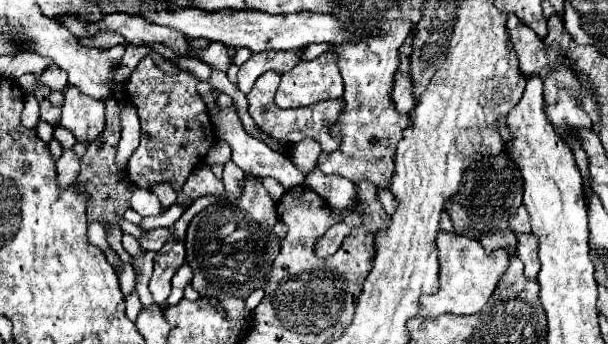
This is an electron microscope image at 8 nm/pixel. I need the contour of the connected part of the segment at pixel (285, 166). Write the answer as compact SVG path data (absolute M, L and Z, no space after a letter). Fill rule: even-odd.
M207 106L207 108L209 108L209 114L211 114L211 120L213 120L217 138L225 140L225 142L231 146L231 150L233 150L233 162L235 162L245 174L271 176L271 178L279 180L287 190L291 190L291 188L295 188L295 186L301 186L301 184L305 182L305 176L303 176L301 172L297 172L297 168L291 164L291 160L289 160L285 154L273 152L265 142L261 142L261 140L249 136L249 134L243 130L235 106L229 106L229 108L225 108L225 110L217 110L217 106Z

